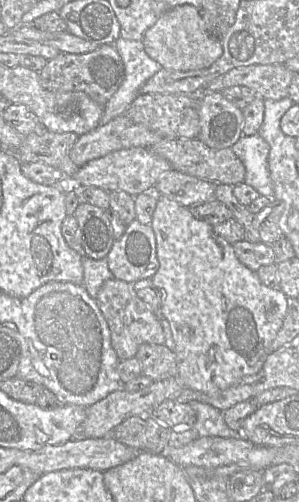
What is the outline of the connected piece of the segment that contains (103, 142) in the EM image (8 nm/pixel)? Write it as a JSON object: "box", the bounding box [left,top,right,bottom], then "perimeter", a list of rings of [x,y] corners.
{"box":[69,114,163,168],"perimeter":[[[122,114],[107,124],[80,135],[69,155],[72,162],[80,168],[111,152],[136,147],[149,148],[163,140],[163,136],[144,125],[134,123]]]}

